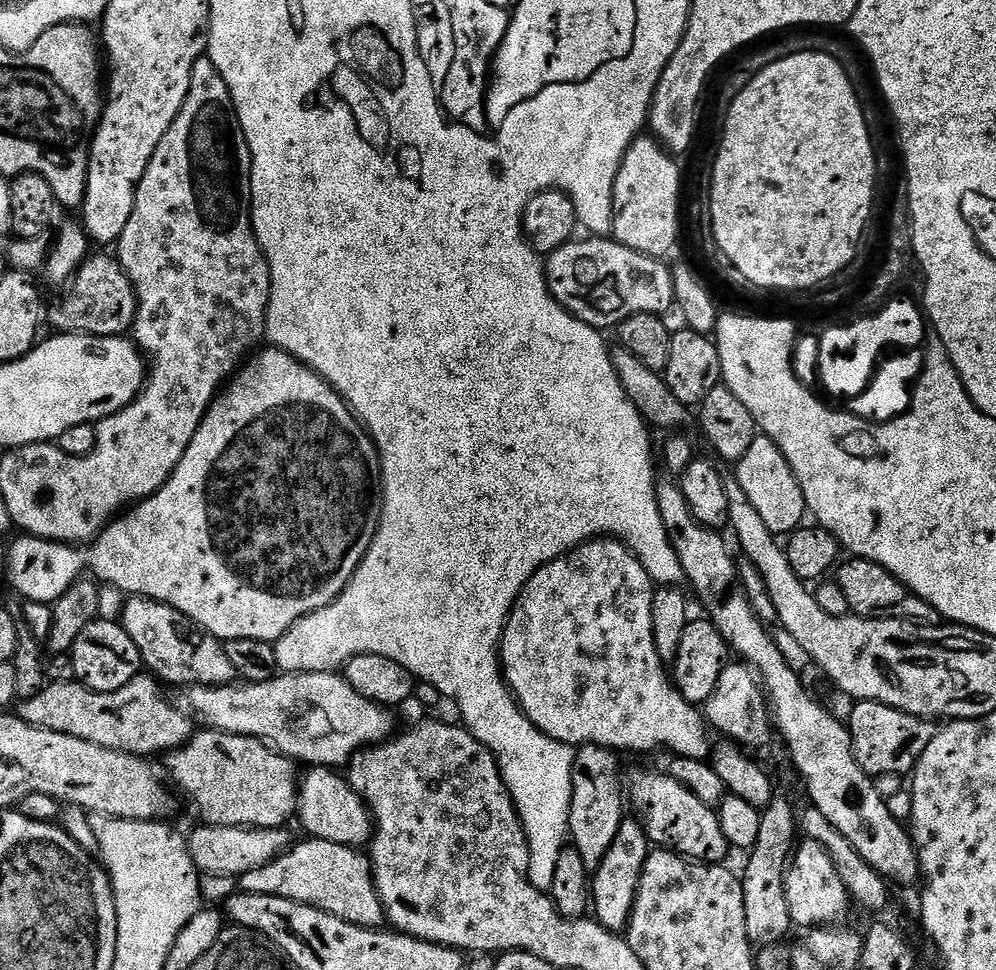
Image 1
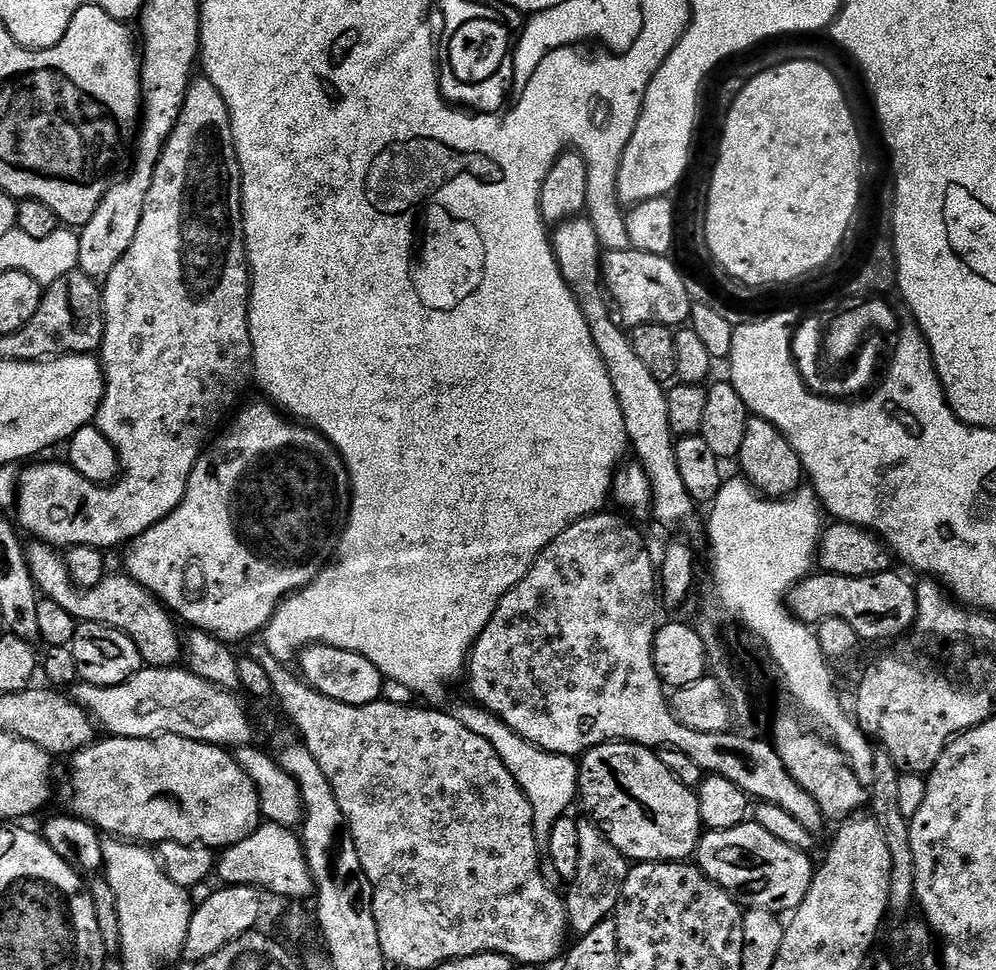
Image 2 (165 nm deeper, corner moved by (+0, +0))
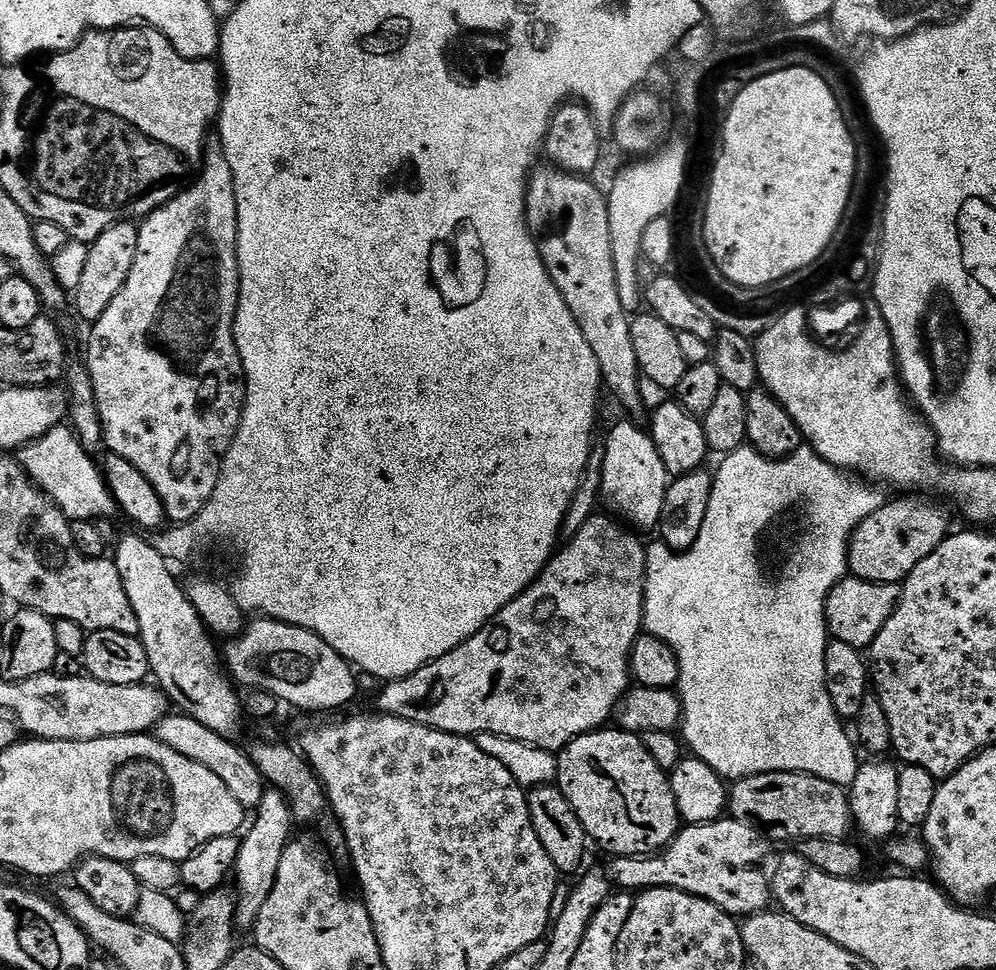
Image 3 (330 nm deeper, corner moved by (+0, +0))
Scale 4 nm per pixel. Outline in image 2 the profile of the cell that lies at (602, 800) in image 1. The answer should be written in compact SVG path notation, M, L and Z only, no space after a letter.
M591 819L579 821L578 874L574 874L574 878L567 885L568 896L566 892L563 897L569 929L577 937L590 934L590 930L594 930L598 922L609 919L615 913L629 867L630 861L604 837L602 829L596 827Z

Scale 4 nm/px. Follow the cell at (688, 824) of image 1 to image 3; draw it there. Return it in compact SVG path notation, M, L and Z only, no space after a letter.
M605 726L594 732L587 732L581 736L576 736L565 748L560 749L556 756L556 778L555 787L562 790L562 794L566 794L566 802L570 802L570 806L574 806L574 814L578 814L578 822L582 822L584 832L588 835L589 841L593 845L596 844L600 848L605 848L609 852L609 857L617 856L651 856L657 852L663 852L664 847L672 839L675 838L677 832L682 827L682 821L678 814L678 806L674 802L674 790L672 789L672 781L669 773L664 772L658 766L658 762L654 762L654 758L650 758L650 750L646 750L643 739L634 732L621 732L615 726Z

